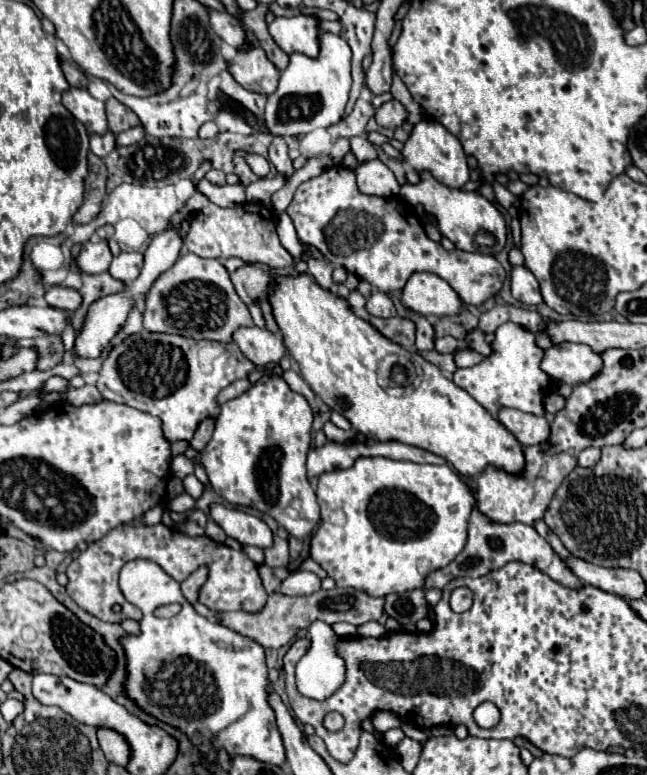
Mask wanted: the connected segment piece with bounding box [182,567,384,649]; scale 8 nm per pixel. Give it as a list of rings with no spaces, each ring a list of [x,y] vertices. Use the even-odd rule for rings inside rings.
[[[200,567],[196,569],[184,583],[182,583],[182,595],[192,603],[192,607],[204,615],[204,617],[210,617],[214,615],[216,621],[220,621],[224,627],[240,633],[240,635],[246,635],[250,637],[252,641],[260,643],[264,649],[272,647],[272,649],[280,649],[282,645],[288,645],[294,635],[298,633],[298,629],[306,629],[312,621],[320,619],[328,625],[332,623],[338,623],[338,621],[346,621],[346,623],[352,623],[352,625],[362,625],[366,621],[378,621],[380,615],[384,613],[384,599],[382,597],[372,597],[368,595],[366,591],[356,591],[356,589],[342,589],[342,587],[336,587],[332,591],[316,591],[308,597],[288,597],[288,595],[282,595],[282,593],[272,593],[268,597],[268,603],[266,607],[256,613],[256,615],[250,615],[250,613],[244,613],[244,611],[236,611],[236,613],[212,613],[208,611],[202,603],[196,601],[196,577],[206,577],[208,575],[208,569],[206,567]]]

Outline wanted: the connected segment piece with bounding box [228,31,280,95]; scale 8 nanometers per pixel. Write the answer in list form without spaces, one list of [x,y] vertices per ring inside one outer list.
[[[246,31],[246,33],[250,37],[250,41],[252,41],[252,49],[238,51],[236,59],[230,61],[228,69],[234,75],[234,79],[242,87],[246,87],[248,91],[272,95],[276,91],[276,87],[278,87],[280,71],[268,61],[266,53],[260,49],[254,35],[250,31]]]

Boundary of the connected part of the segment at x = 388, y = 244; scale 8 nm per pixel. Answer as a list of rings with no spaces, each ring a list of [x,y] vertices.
[[[330,167],[322,175],[302,183],[286,213],[292,217],[298,239],[316,247],[332,265],[342,265],[350,273],[366,279],[384,293],[396,293],[416,271],[430,271],[442,277],[466,305],[482,305],[502,289],[504,267],[492,255],[446,251],[432,241],[412,207],[400,197],[364,195],[356,187],[356,175],[348,167]]]

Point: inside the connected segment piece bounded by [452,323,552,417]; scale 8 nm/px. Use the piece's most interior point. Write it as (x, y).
(511, 377)

